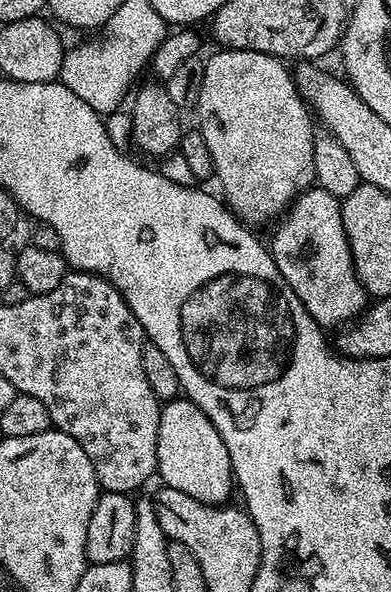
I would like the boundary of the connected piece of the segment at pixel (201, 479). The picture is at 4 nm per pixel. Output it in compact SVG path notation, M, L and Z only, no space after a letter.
M176 398L166 401L159 410L159 429L157 430L157 469L158 479L163 479L162 483L173 490L181 490L181 494L189 494L189 498L197 498L197 502L205 502L206 504L226 505L227 500L233 496L233 477L231 474L231 459L229 458L229 450L225 450L225 442L221 442L221 434L217 434L217 426L213 426L213 422L209 422L209 418L205 418L205 414L199 409L192 400L186 398Z

